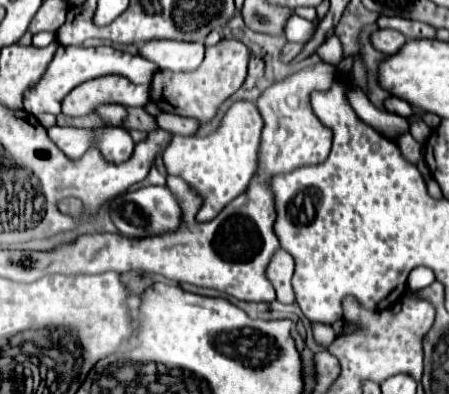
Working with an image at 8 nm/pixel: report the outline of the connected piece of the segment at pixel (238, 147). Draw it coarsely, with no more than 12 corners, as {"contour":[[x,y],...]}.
{"contour":[[235,102],[217,132],[173,138],[167,174],[203,198],[213,220],[247,190],[263,120]]}

